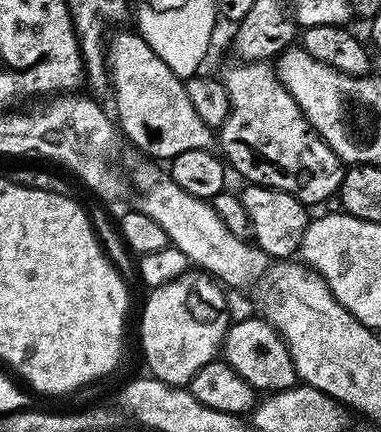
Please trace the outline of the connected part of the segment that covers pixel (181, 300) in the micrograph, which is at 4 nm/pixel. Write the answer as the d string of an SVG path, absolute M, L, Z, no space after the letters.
M190 270L183 276L152 289L145 300L145 309L141 312L141 352L145 355L145 364L150 368L152 379L162 380L164 384L174 386L188 385L195 370L203 370L222 351L225 332L231 323L226 308L226 293L222 285L208 274Z

